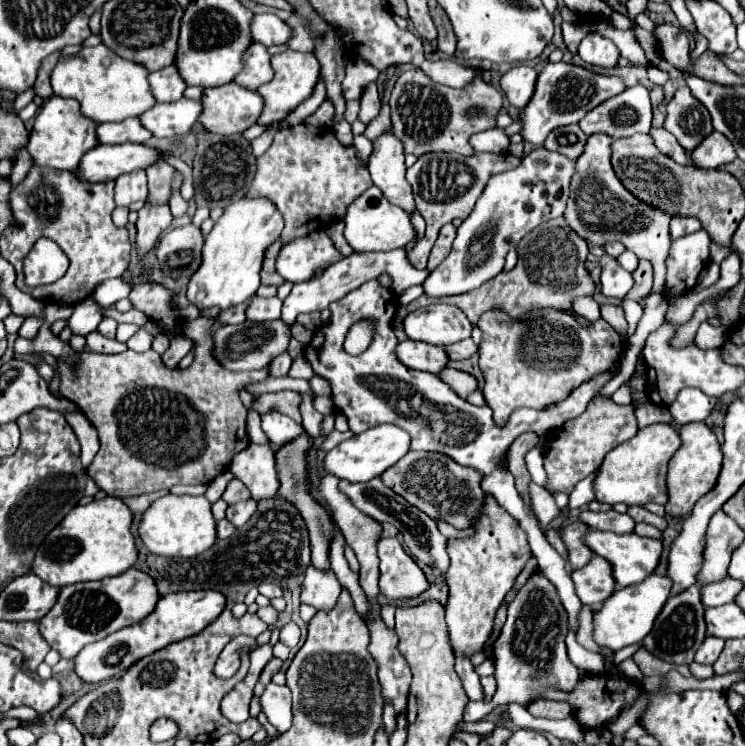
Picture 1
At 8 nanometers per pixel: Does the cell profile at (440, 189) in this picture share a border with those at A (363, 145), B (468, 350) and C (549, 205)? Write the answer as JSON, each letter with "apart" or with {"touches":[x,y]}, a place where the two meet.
{"A":"apart","B":"apart","C":{"touches":[487,183]}}

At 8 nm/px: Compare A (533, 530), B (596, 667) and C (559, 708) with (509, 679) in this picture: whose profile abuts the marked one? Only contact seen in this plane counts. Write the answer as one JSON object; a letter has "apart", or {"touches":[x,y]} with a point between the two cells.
{"A":{"touches":[557,594]},"B":{"touches":[568,654]},"C":{"touches":[535,701]}}

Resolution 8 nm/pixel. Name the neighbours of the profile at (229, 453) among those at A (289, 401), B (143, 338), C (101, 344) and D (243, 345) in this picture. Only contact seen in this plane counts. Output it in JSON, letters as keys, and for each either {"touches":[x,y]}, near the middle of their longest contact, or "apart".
{"A":{"touches":[241,399]},"B":{"touches":[137,351]},"C":{"touches":[106,353]},"D":{"touches":[227,367]}}

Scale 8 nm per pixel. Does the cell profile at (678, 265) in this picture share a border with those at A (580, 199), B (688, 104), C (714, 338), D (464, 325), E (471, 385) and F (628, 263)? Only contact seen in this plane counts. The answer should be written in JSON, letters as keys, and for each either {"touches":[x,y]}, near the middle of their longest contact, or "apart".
{"A":{"touches":[665,263]},"B":"apart","C":"apart","D":"apart","E":"apart","F":"apart"}

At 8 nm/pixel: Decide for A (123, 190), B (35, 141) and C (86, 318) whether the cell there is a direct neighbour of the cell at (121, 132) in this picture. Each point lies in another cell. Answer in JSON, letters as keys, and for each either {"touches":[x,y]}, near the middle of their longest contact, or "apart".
{"A":"apart","B":{"touches":[95,133]},"C":"apart"}

